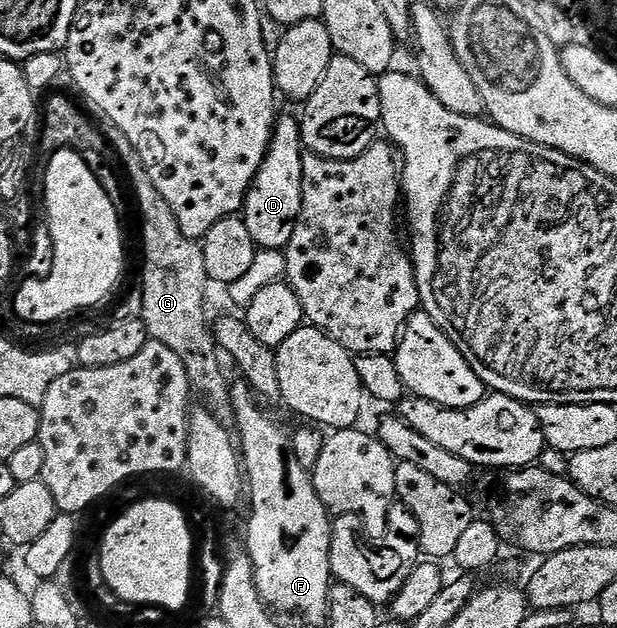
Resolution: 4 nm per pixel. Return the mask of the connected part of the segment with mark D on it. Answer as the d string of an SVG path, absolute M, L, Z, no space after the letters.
M281 115L276 121L276 127L272 129L272 141L266 150L266 158L254 178L252 189L248 191L242 213L246 230L250 230L250 238L254 238L257 249L283 250L288 247L290 238L294 234L294 226L298 222L298 214L302 210L302 158L304 154L299 119L295 115L293 117Z

